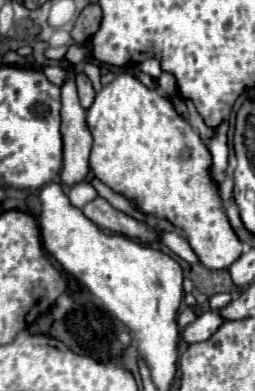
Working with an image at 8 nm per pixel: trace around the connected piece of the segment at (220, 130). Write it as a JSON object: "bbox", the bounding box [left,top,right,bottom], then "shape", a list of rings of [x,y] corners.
{"bbox":[210,122,228,182],"shape":[[[228,122],[220,124],[216,128],[216,138],[210,142],[210,152],[212,152],[212,178],[214,182],[222,182],[226,176],[226,164],[228,164],[228,144],[226,144],[226,130]]]}

